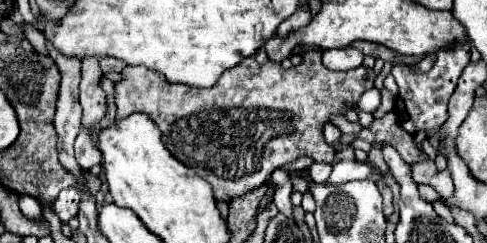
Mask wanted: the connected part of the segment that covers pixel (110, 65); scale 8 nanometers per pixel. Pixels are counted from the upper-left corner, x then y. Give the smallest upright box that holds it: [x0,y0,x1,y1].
[100,56,126,74]

